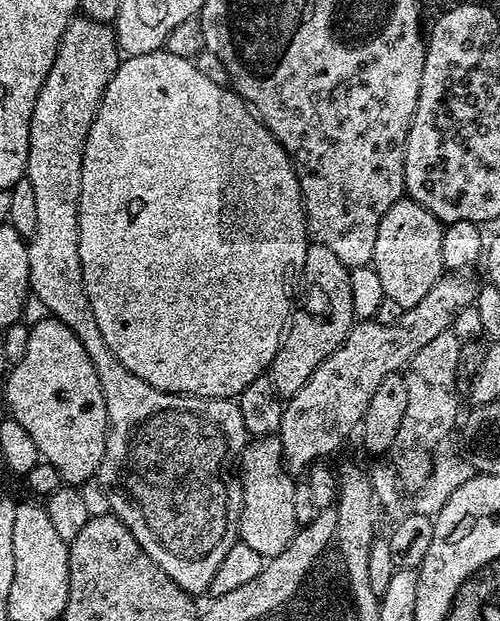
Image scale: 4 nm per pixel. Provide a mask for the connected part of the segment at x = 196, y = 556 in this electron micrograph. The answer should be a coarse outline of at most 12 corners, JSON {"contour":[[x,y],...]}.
{"contour":[[71,19],[34,101],[28,286],[108,414],[107,510],[182,590],[240,534],[236,399],[106,345],[82,281],[82,153],[122,62]]}

